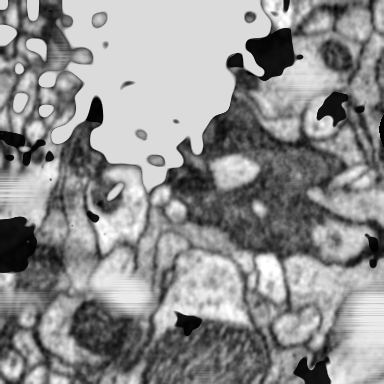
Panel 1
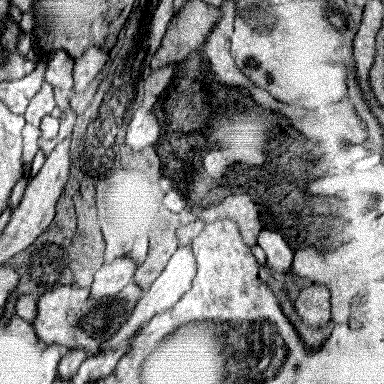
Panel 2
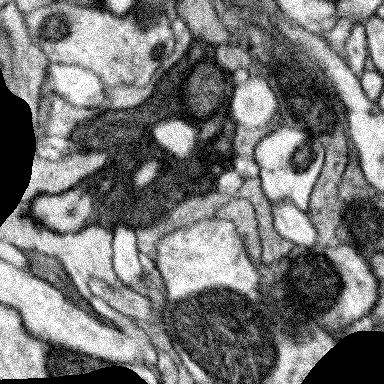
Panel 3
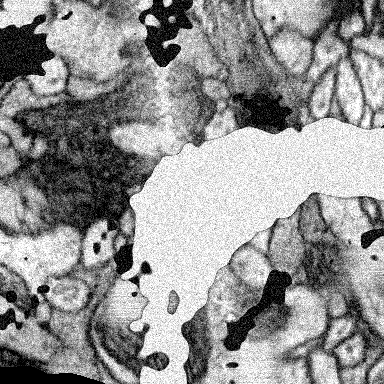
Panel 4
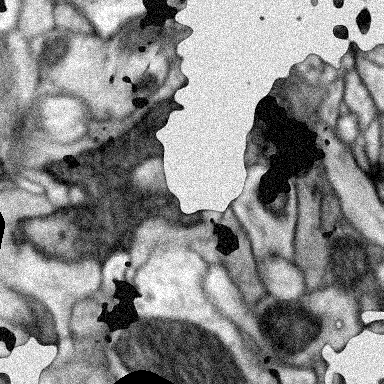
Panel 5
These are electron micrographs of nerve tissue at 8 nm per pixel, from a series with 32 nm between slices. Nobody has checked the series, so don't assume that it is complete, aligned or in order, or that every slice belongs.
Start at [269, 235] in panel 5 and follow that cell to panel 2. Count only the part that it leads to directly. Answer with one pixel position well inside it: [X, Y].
[131, 239]

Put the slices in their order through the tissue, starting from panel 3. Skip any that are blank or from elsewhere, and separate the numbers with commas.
3, 1, 4, 5, 2

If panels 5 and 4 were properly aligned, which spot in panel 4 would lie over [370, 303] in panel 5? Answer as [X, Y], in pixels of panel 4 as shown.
[343, 298]

